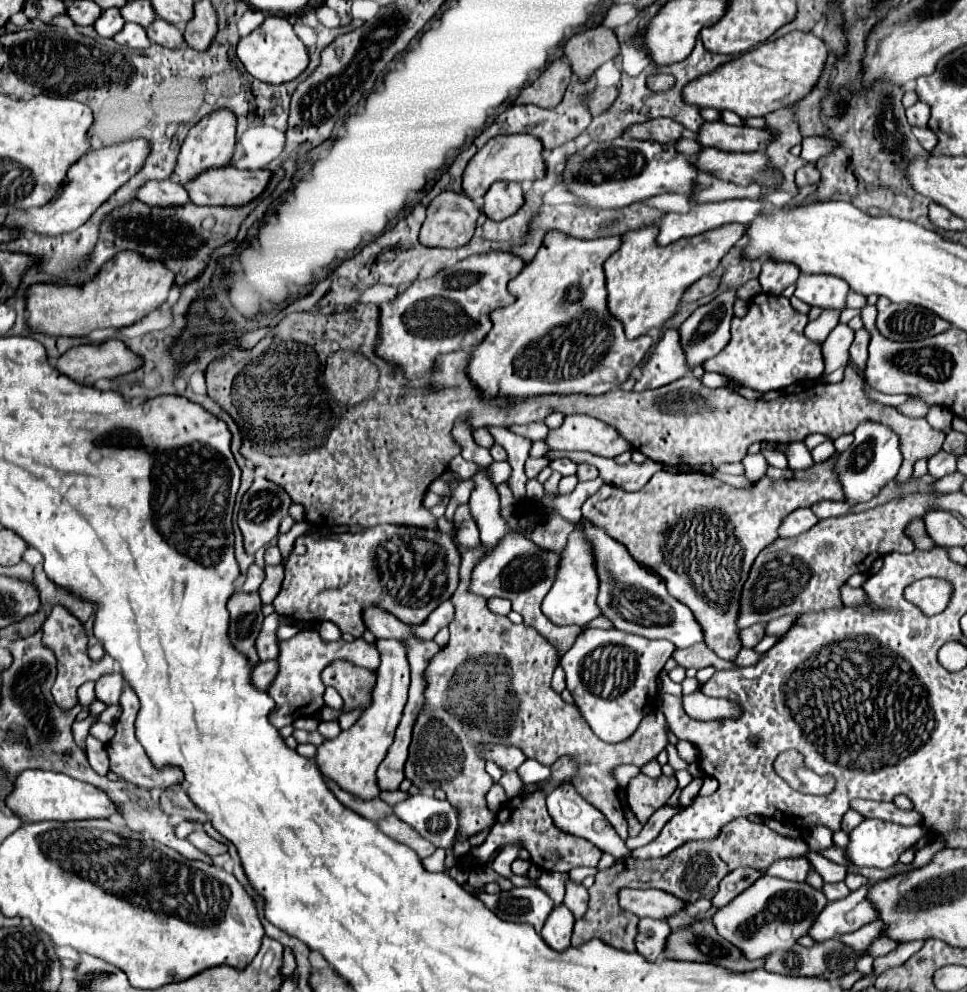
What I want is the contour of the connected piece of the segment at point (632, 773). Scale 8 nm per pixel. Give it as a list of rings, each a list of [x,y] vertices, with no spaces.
[[[619,766],[615,768],[615,778],[619,782],[619,788],[625,788],[631,778],[635,778],[641,770],[637,766]]]

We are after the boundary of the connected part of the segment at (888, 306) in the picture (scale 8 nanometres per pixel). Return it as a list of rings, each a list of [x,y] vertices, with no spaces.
[[[885,298],[877,302],[877,320],[875,328],[889,340],[895,342],[913,342],[923,340],[935,334],[945,332],[951,324],[941,320],[937,314],[917,308],[913,304],[893,304]]]

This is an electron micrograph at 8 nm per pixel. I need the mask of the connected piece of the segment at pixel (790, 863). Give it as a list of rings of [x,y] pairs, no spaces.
[[[779,860],[767,868],[767,874],[783,878],[783,880],[805,882],[809,874],[809,862],[807,860]]]

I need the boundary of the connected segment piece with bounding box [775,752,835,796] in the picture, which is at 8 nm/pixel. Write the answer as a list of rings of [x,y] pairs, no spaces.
[[[783,752],[775,760],[775,770],[781,778],[789,782],[791,788],[803,792],[803,794],[817,794],[825,796],[835,790],[835,780],[831,774],[819,776],[813,770],[805,768],[803,758],[799,752]]]

